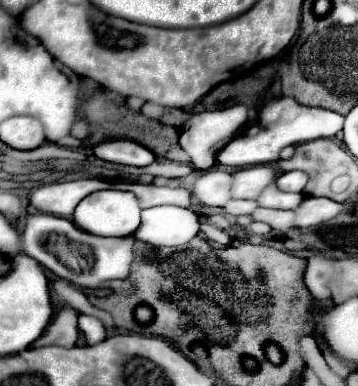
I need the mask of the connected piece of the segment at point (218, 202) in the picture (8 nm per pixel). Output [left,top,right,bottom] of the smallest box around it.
[192,169,232,207]

